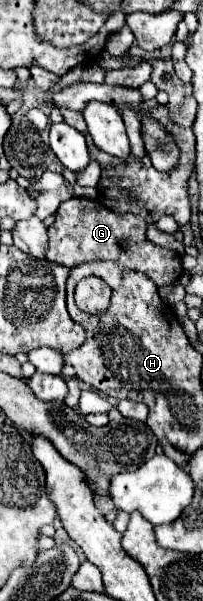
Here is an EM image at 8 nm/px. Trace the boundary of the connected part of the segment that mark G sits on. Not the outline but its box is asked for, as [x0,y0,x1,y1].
[46,197,184,287]

